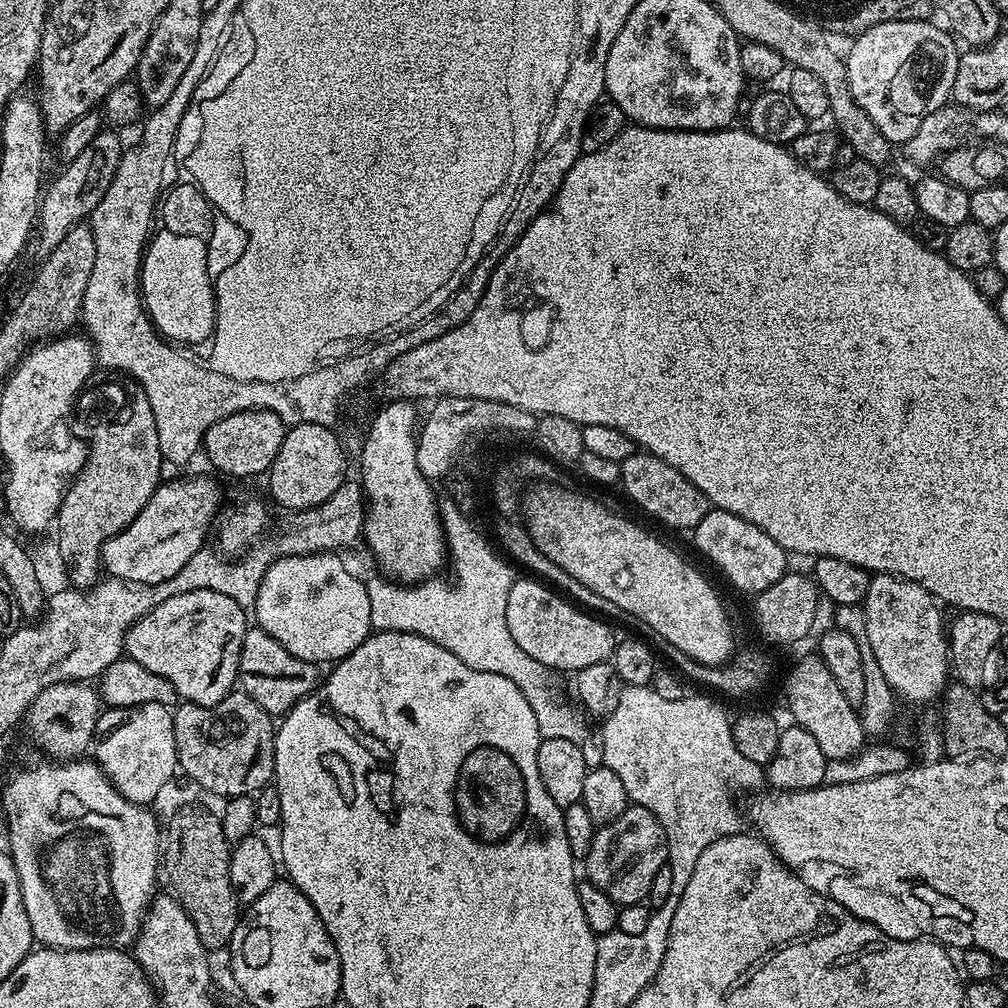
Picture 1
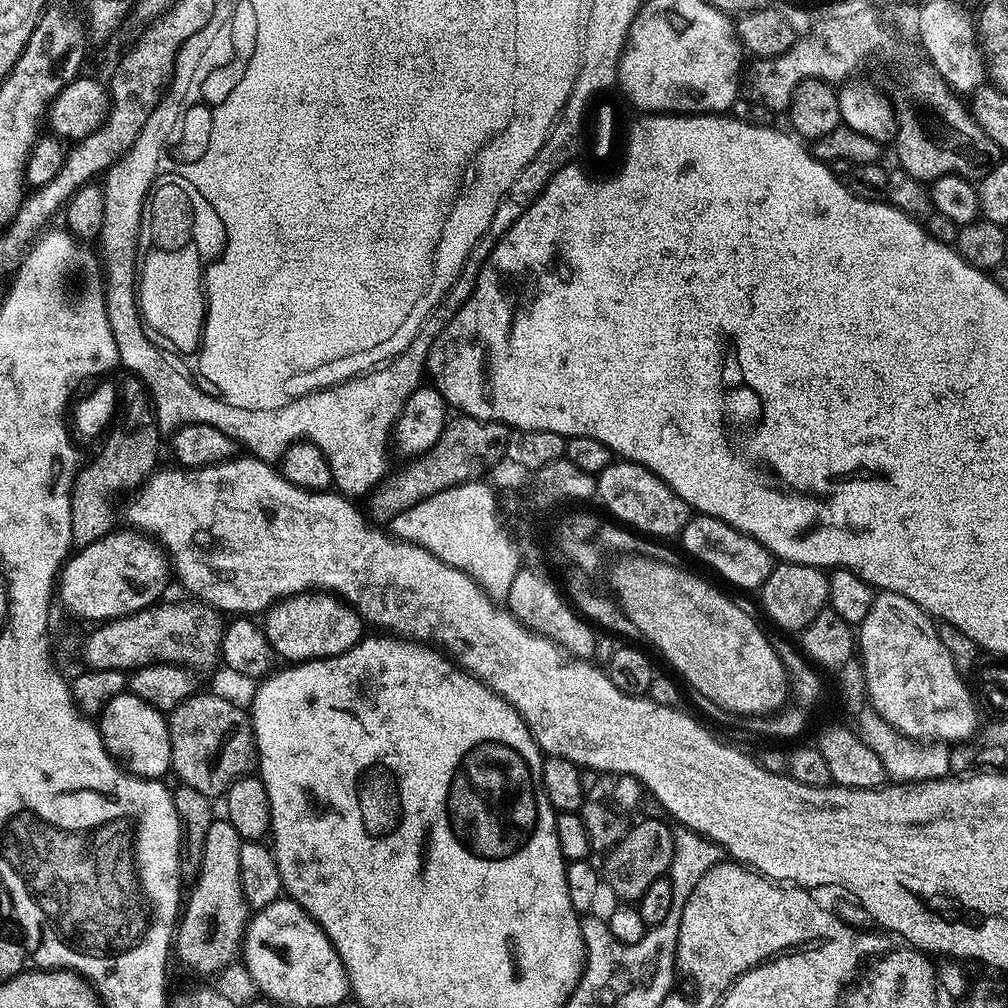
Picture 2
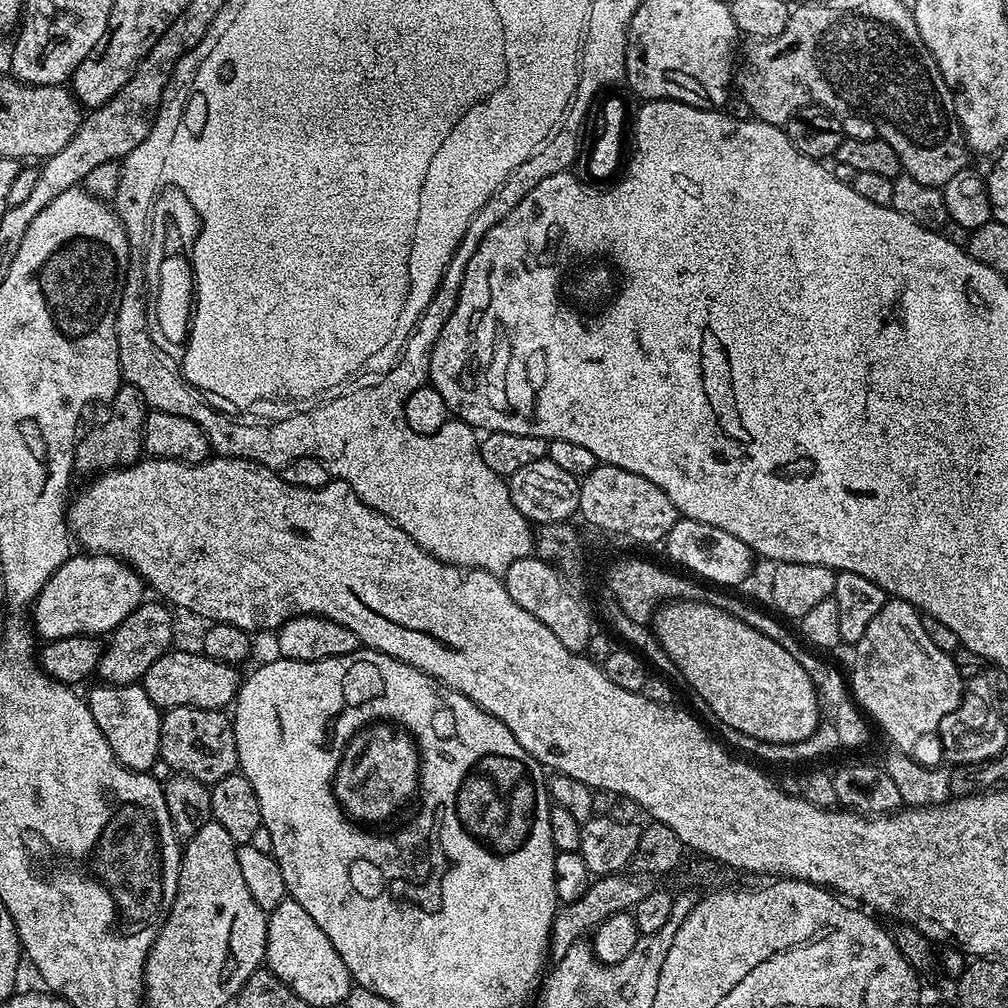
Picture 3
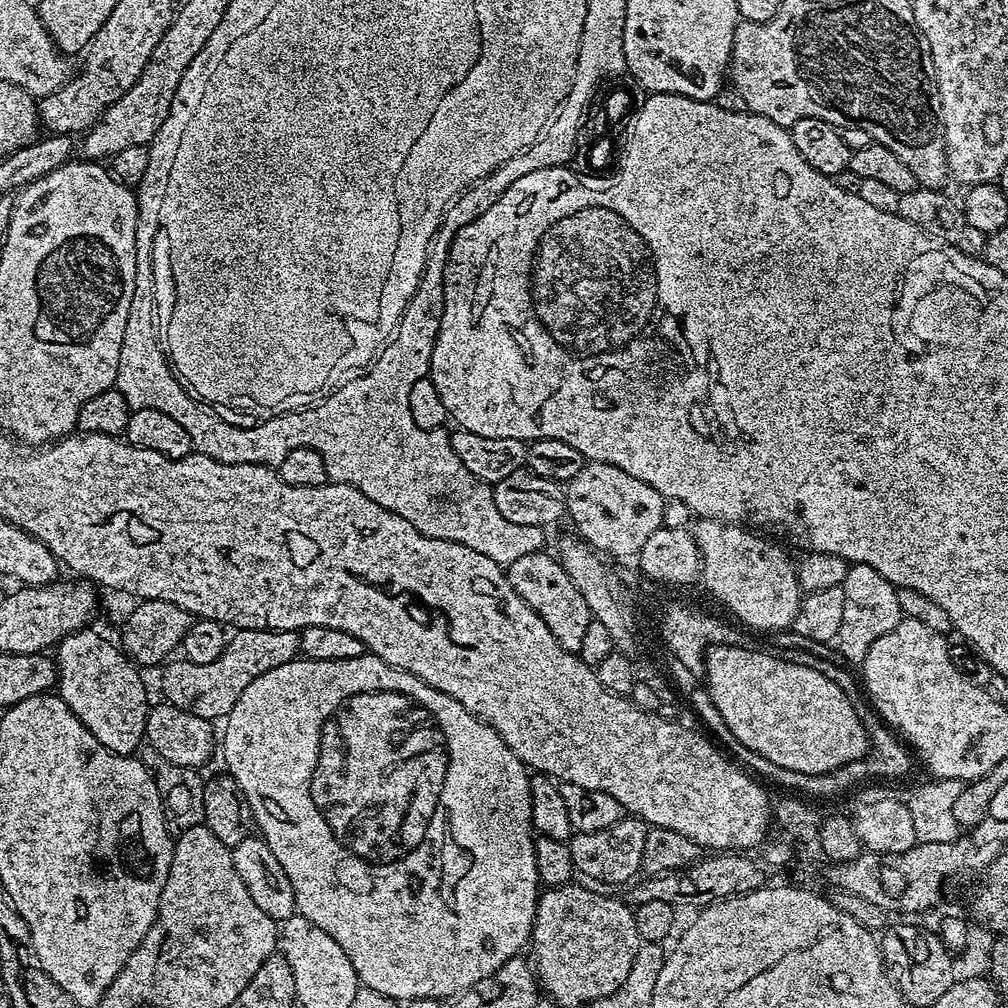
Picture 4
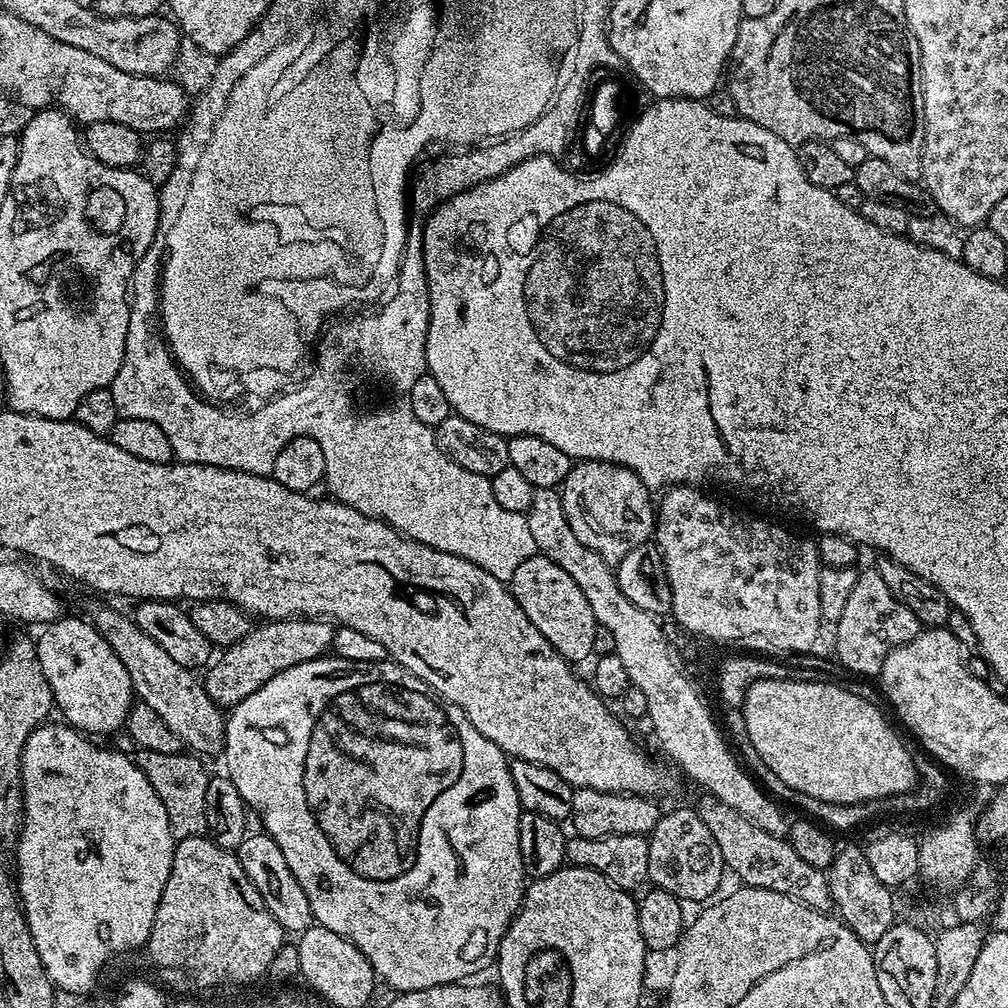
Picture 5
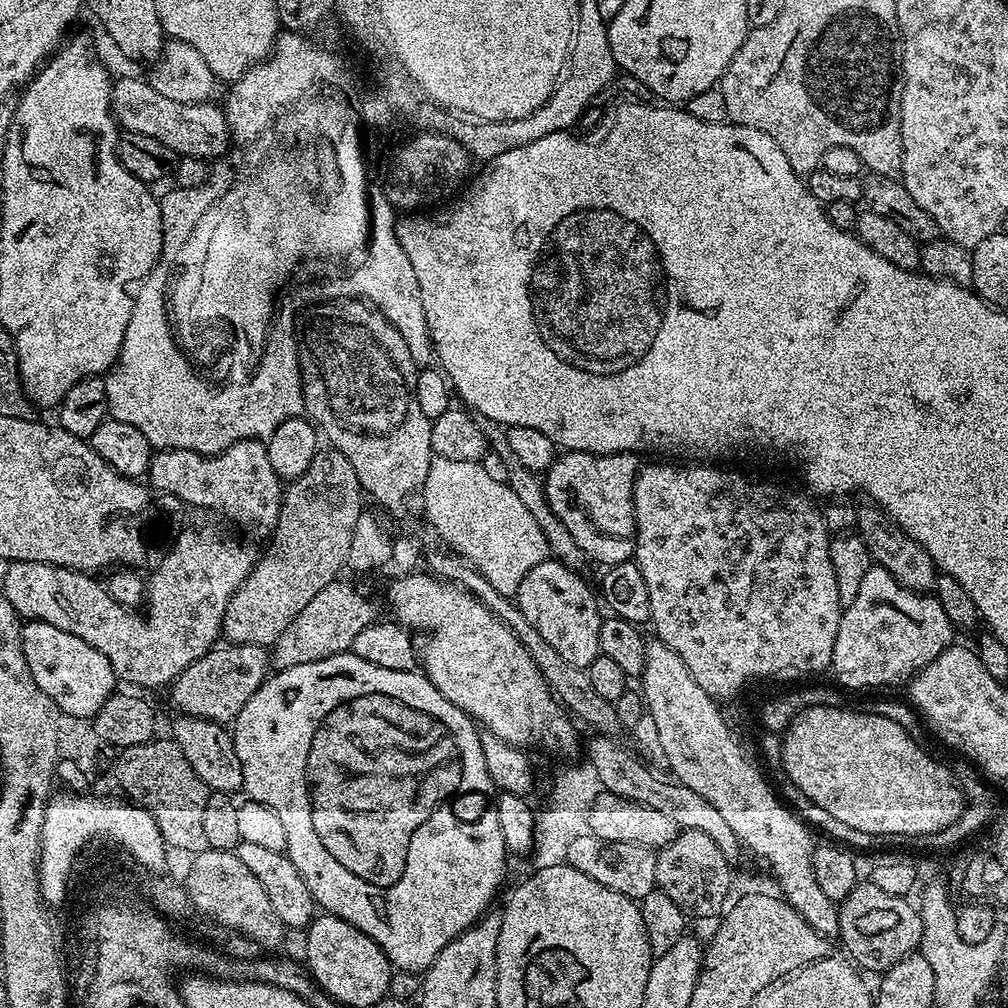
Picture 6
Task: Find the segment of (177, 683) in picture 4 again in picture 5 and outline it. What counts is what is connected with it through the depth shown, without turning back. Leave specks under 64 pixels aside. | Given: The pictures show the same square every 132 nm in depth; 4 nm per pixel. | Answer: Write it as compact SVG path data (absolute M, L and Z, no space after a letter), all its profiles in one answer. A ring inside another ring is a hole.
M269 620L261 625L261 628L259 625L250 629L246 638L223 649L207 669L208 677L203 677L205 690L221 709L235 708L238 702L254 694L254 690L266 686L266 682L274 678L274 674L290 670L290 666L302 666L302 662L319 660L332 647L334 628L327 620Z

